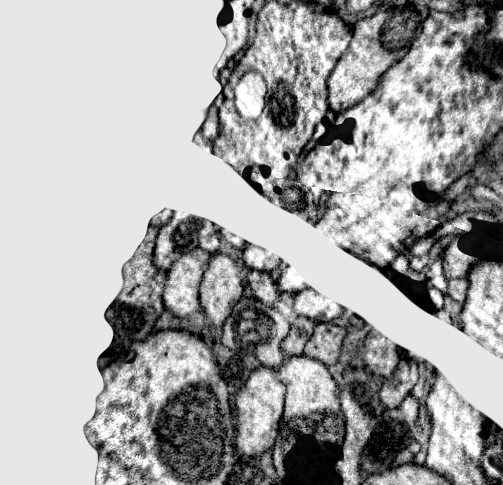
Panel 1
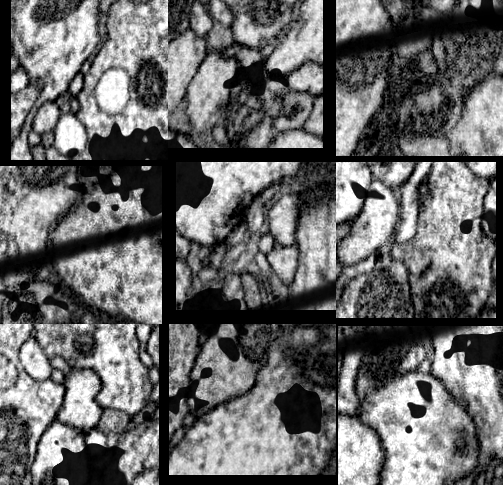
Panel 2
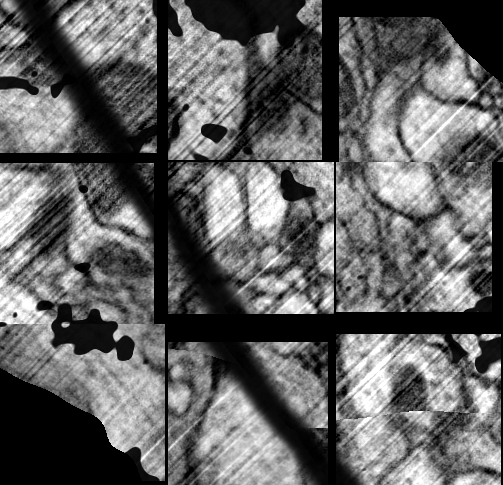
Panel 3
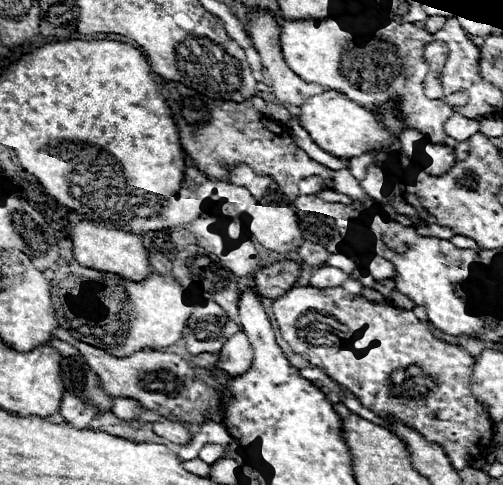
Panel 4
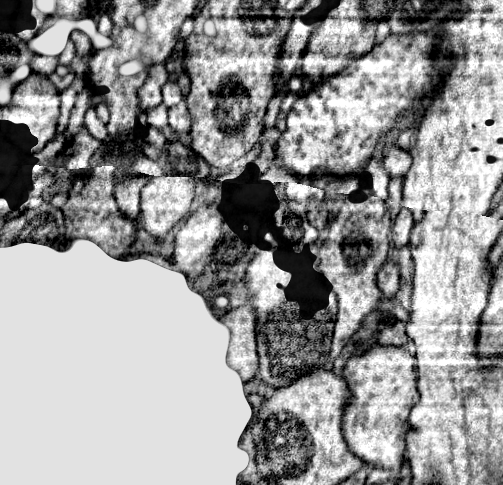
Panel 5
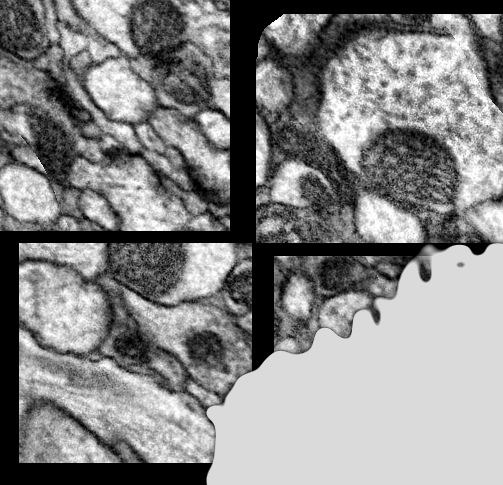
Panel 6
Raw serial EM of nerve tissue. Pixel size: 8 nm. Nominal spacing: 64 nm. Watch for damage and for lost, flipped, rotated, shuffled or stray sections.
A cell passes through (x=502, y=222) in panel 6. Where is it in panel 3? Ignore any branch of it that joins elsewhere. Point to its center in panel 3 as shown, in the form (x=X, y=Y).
(x=225, y=210)

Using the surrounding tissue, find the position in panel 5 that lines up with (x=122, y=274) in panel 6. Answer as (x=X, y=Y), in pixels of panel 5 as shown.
(x=323, y=348)

